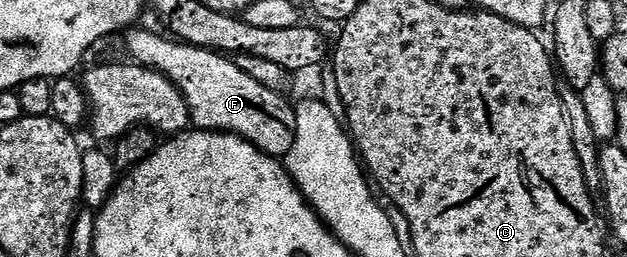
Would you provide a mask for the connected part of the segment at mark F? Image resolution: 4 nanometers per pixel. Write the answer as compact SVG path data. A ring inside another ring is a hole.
M132 28L126 34L127 53L131 56L128 58L136 65L164 73L178 87L189 107L191 124L196 130L231 133L253 143L253 147L273 158L286 158L287 152L293 147L293 139L297 139L297 119L295 105L284 94L269 91L269 87L261 87L261 83L257 83L253 75L245 75L245 71L241 71L241 67L237 67L237 63L230 56L214 53L211 49L202 49L196 45L187 45L178 39L168 39L162 32L150 33L147 29L139 28Z

